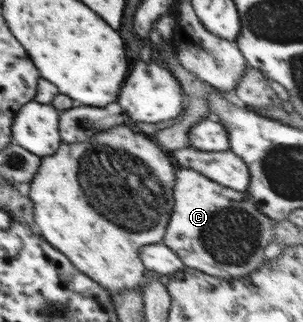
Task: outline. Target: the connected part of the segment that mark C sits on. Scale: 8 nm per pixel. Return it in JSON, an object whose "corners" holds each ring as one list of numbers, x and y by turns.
{"corners":[[180,166,175,174,173,199,175,202,163,244,174,251,188,269,198,270,216,278,242,279,258,270,259,265,266,261,264,250,274,240,273,230,278,222,258,211,247,191,232,190,191,168]]}

